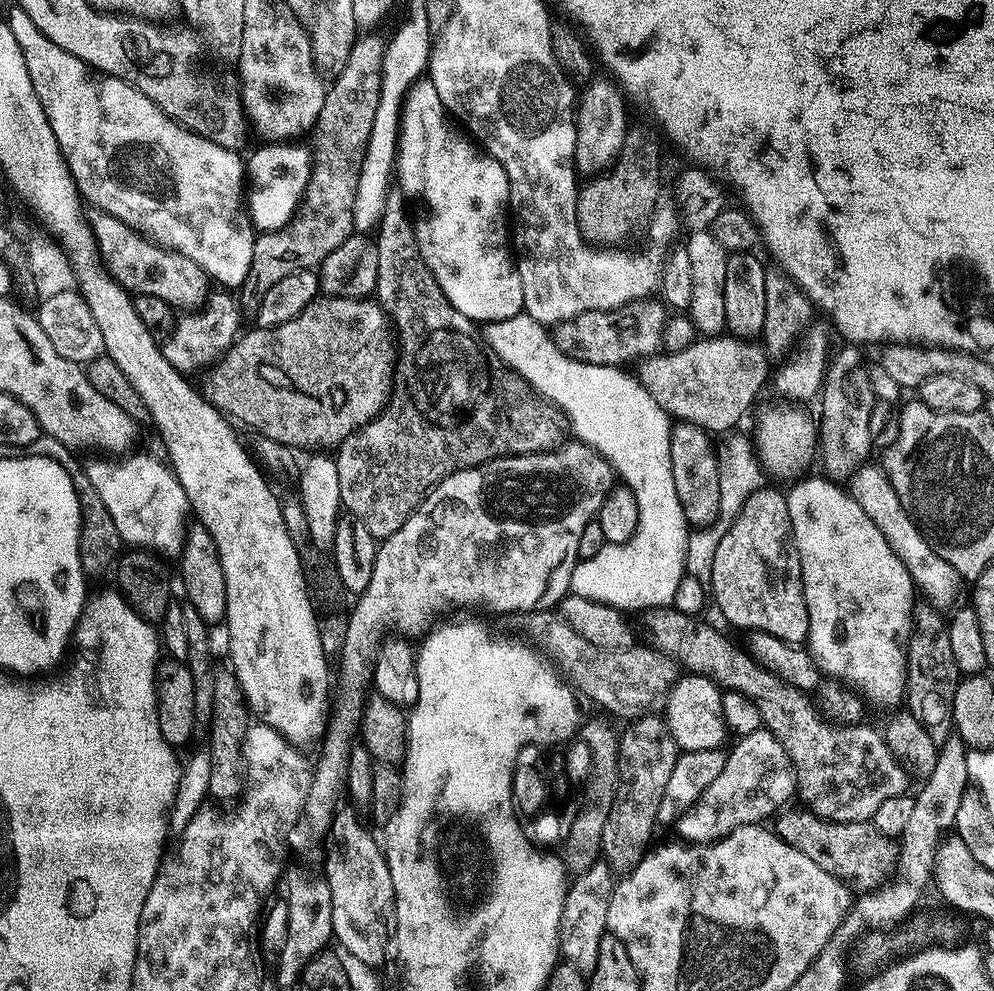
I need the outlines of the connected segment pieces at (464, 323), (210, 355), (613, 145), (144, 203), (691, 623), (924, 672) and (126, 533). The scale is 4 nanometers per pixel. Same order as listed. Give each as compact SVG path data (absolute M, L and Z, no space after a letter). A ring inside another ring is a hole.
M399 190L389 191L384 212L381 213L378 227L374 232L376 249L378 250L378 282L376 283L375 295L378 297L379 303L390 313L391 319L393 316L396 319L397 326L400 327L400 346L403 349L400 354L400 393L397 396L395 393L394 407L391 410L382 412L365 428L348 436L334 456L338 466L338 490L340 491L341 505L351 515L356 516L362 522L366 522L366 530L370 530L370 534L377 538L394 534L394 530L398 530L402 526L402 522L406 522L406 518L410 518L410 514L422 503L430 489L439 480L445 480L451 472L457 472L463 468L477 468L480 464L496 460L499 456L529 456L532 452L550 452L561 447L566 440L566 437L564 437L564 426L566 430L566 424L563 419L560 421L556 417L557 409L540 393L536 392L519 373L508 367L507 364L503 364L494 354L494 350L490 350L488 345L485 344L481 329L470 318L466 318L466 314L454 310L454 306L448 301L446 294L442 294L442 286L438 286L438 282L432 276L432 271L429 270L426 262L420 256L420 250L416 245L414 220L410 212L408 216L404 204L406 205L406 197L403 192Z
M213 295L206 307L199 314L184 314L175 321L170 335L163 341L166 362L174 366L174 370L185 374L211 369L220 357L236 343L240 328L241 309L237 301L228 296ZM201 315L201 316L200 316ZM240 328L240 329L239 329ZM237 331L237 332L236 332Z
M593 79L583 89L574 109L576 118L576 171L581 177L596 178L607 173L624 149L630 131L626 97L611 79Z
M13 7L11 11L12 13L6 16L6 22L10 26L10 30L14 30L14 38L18 38L18 46L22 46L22 58L26 58L26 70L30 70L30 82L34 82L34 94L38 94L38 102L42 102L42 110L46 110L48 121L54 130L54 138L58 138L58 146L62 150L64 160L68 164L68 169L81 197L89 205L92 203L93 209L126 222L126 226L130 226L135 232L141 232L152 243L159 244L161 248L169 248L171 252L177 252L194 262L198 262L198 266L204 269L206 275L215 283L217 280L218 283L232 288L228 290L240 289L246 282L246 274L250 274L250 258L254 254L254 242L258 235L252 226L252 220L248 217L246 164L242 158L240 161L241 153L230 148L223 148L218 142L208 140L207 137L200 136L199 133L193 132L192 129L185 127L176 119L172 119L153 100L146 98L146 94L142 94L135 86L126 83L122 78L97 74L77 56L64 50L62 46L56 46L50 38L46 38L46 34L42 34L38 30L38 26L34 26L34 22L30 22L30 14L26 14L18 7Z
M671 606L645 608L642 616L647 647L675 660L685 673L705 676L721 689L746 694L758 706L762 727L782 742L782 750L790 758L796 777L795 795L819 820L871 821L886 798L909 791L910 778L894 754L890 754L877 729L875 732L867 728L864 722L839 725L821 718L817 707L815 710L808 701L809 693L782 682L782 678L763 668L743 647L732 649L731 642L704 618L687 616Z
M920 602L914 608L912 635L906 645L908 654L908 677L904 683L906 710L922 722L926 734L934 738L939 746L944 744L948 736L953 735L952 703L962 675L954 662L954 653L950 647L947 619L927 602Z
M136 456L113 468L108 464L87 465L86 471L125 545L164 558L180 556L186 535L184 519L189 519L190 509L178 478L167 463L159 464L152 456Z

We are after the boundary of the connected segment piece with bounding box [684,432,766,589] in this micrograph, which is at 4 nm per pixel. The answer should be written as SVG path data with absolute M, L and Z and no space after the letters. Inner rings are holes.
M739 432L725 433L715 445L716 461L718 462L719 482L719 518L710 527L695 529L688 538L686 558L684 559L685 573L701 582L706 589L711 589L713 580L714 555L721 542L722 535L726 534L733 525L734 518L741 512L746 498L762 488L766 476L755 456L755 447L749 435L744 436Z

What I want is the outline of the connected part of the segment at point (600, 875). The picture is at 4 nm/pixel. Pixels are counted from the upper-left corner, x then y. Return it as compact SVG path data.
M597 862L590 866L590 870L575 877L566 888L560 919L559 955L585 974L595 972L598 962L598 946L609 931L608 898L612 895L613 887L614 873L608 869L607 864Z

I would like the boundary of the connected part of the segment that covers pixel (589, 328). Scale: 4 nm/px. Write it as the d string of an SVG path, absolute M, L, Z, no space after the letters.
M645 298L626 303L612 310L590 310L572 320L562 320L550 335L570 358L587 364L622 366L626 361L655 355L661 347L661 332L668 317L667 307L659 300Z

